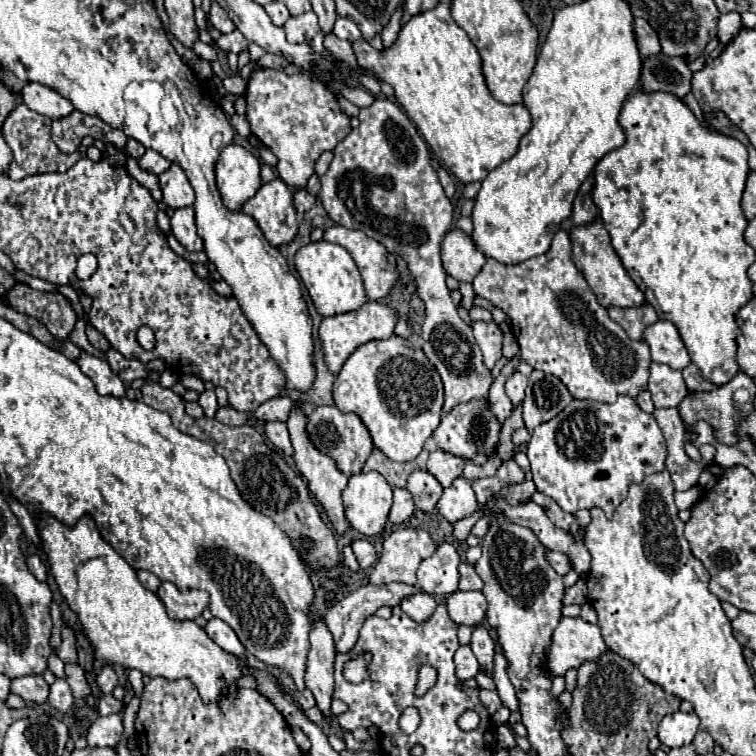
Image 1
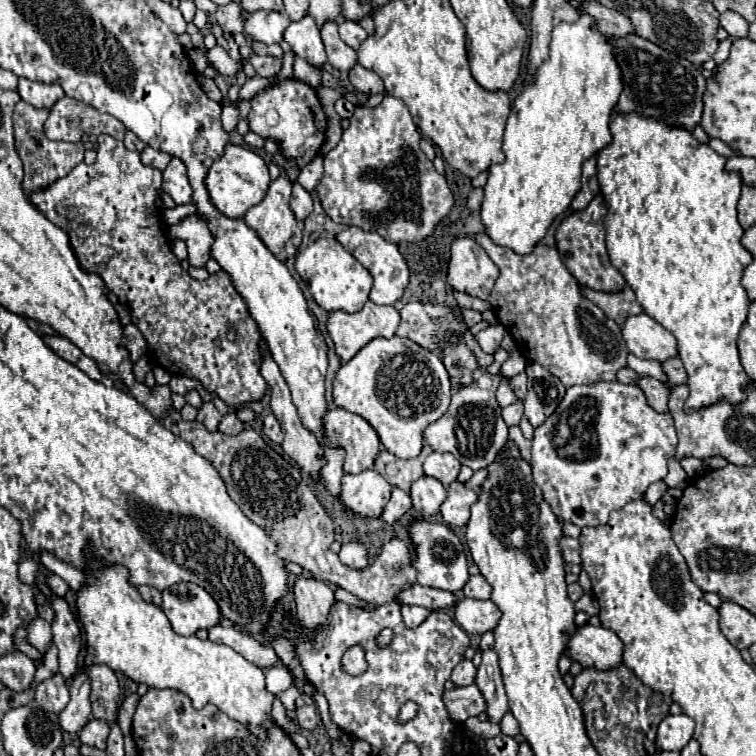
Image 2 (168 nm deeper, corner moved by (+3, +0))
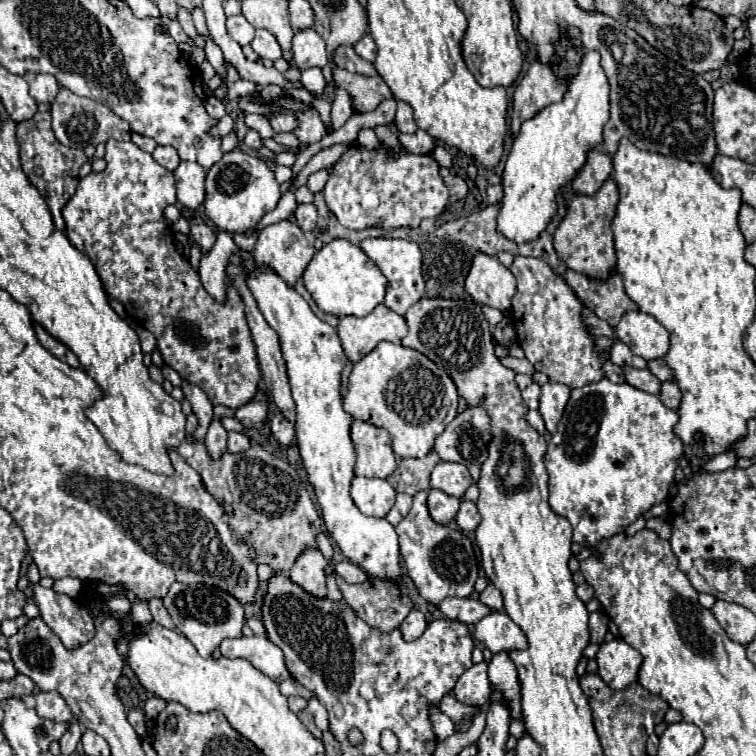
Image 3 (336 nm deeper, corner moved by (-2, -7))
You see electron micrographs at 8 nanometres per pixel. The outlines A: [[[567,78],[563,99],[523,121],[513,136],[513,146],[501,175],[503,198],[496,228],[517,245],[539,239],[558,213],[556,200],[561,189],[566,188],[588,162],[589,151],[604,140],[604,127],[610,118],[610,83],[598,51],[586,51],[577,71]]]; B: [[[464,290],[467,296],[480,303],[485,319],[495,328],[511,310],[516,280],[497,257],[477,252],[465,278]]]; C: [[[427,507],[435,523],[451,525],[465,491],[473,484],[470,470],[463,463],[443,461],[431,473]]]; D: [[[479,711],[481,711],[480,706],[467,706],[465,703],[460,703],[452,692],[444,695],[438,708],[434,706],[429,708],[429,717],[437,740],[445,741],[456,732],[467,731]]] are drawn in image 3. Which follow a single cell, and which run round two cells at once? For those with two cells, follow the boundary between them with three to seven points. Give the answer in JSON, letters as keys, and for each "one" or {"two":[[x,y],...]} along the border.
{"A":"one","B":{"two":[[481,305],[494,306],[507,313]]},"C":{"two":[[431,488],[438,488],[461,499]]},"D":{"two":[[437,710],[440,710],[452,722],[456,731]]}}

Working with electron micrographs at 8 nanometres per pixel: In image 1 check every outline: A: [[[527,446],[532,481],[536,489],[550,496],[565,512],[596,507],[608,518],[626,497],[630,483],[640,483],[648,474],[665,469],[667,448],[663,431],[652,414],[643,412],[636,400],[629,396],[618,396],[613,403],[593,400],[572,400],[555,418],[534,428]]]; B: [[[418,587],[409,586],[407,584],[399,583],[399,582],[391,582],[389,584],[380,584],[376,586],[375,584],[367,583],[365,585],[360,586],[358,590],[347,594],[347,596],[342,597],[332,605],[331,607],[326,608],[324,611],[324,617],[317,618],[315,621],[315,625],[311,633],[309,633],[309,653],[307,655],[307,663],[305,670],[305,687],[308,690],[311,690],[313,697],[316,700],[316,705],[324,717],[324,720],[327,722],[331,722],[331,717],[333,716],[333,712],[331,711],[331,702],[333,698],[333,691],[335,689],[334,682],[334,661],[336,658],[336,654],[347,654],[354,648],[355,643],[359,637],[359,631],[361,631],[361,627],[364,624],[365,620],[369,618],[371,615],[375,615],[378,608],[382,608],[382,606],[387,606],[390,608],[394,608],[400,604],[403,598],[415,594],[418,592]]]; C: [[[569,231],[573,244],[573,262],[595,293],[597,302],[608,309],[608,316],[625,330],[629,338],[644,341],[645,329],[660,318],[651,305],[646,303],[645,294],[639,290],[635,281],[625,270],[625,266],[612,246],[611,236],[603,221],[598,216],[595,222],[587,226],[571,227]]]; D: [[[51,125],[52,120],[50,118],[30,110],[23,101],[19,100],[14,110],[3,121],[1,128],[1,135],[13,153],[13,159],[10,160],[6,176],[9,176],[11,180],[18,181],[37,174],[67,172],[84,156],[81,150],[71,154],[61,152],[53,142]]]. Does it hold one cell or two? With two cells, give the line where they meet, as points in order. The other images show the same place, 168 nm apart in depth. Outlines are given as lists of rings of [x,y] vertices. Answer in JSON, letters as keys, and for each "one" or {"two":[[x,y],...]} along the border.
{"A":"one","B":{"two":[[324,617],[323,622],[332,637],[336,653]]},"C":{"two":[[645,303],[637,307],[610,307],[608,309]]},"D":"one"}

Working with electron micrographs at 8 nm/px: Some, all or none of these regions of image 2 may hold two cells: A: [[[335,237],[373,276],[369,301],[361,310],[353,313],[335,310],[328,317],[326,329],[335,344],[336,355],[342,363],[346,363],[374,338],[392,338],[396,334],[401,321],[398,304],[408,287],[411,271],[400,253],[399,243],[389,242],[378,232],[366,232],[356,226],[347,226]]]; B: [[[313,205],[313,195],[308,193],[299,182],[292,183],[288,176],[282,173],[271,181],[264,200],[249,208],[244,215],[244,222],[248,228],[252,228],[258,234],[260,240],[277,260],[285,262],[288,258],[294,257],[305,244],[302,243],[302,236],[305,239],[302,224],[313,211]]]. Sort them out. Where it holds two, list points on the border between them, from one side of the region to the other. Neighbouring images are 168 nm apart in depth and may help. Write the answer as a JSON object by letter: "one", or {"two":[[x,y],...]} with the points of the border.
{"A":{"two":[[369,301],[383,304],[397,306]]},"B":{"two":[[292,183],[288,203],[289,209],[301,224]]}}

